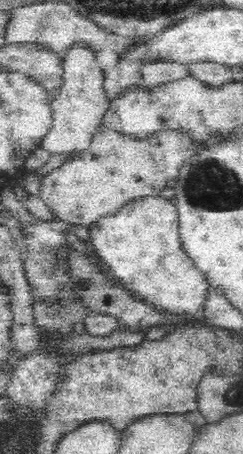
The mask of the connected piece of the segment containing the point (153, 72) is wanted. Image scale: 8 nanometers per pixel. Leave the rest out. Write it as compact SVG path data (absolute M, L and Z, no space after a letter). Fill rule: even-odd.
M169 61L143 63L139 69L141 80L137 87L143 90L151 90L171 81L179 81L190 75L187 67L188 65Z

